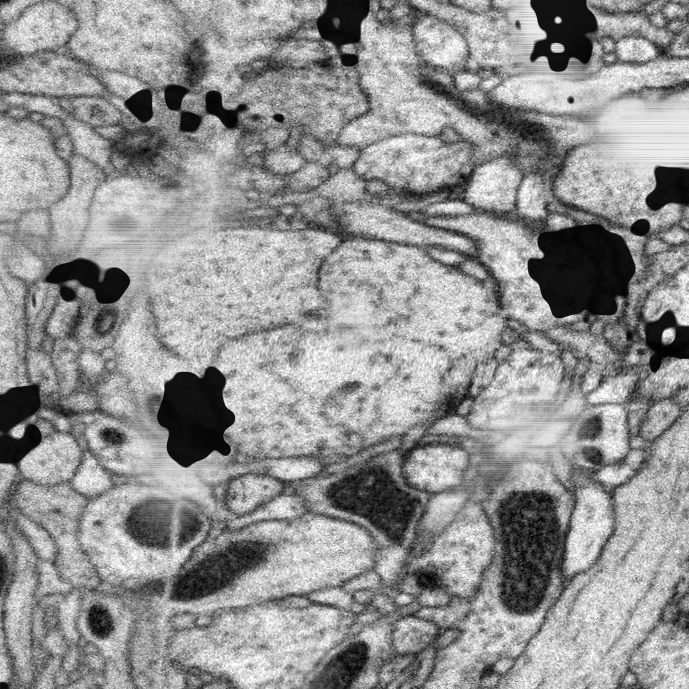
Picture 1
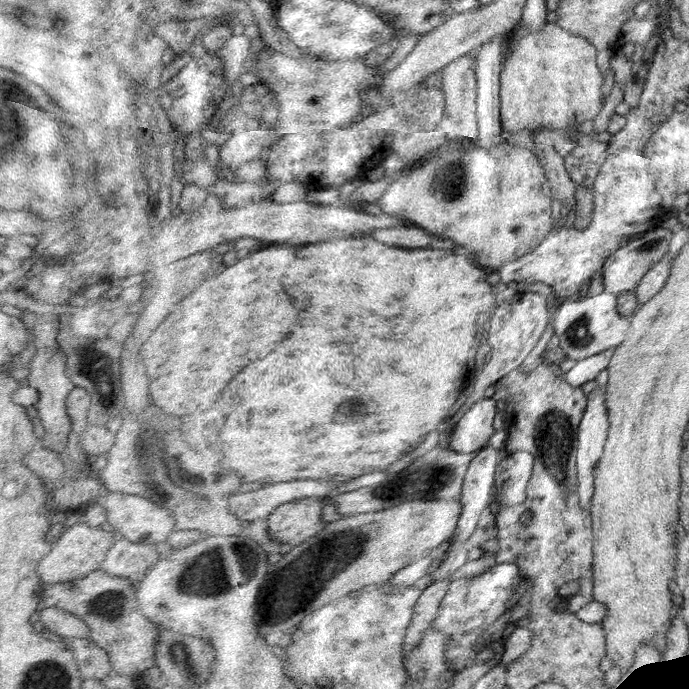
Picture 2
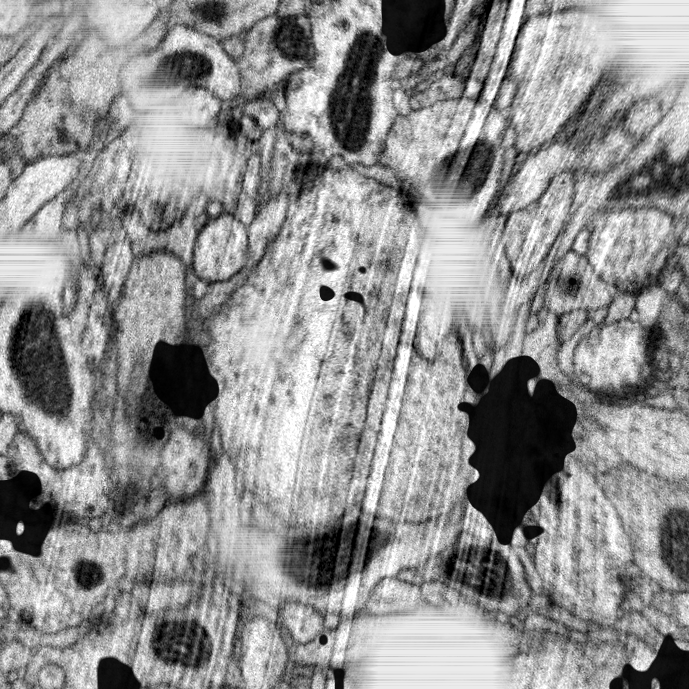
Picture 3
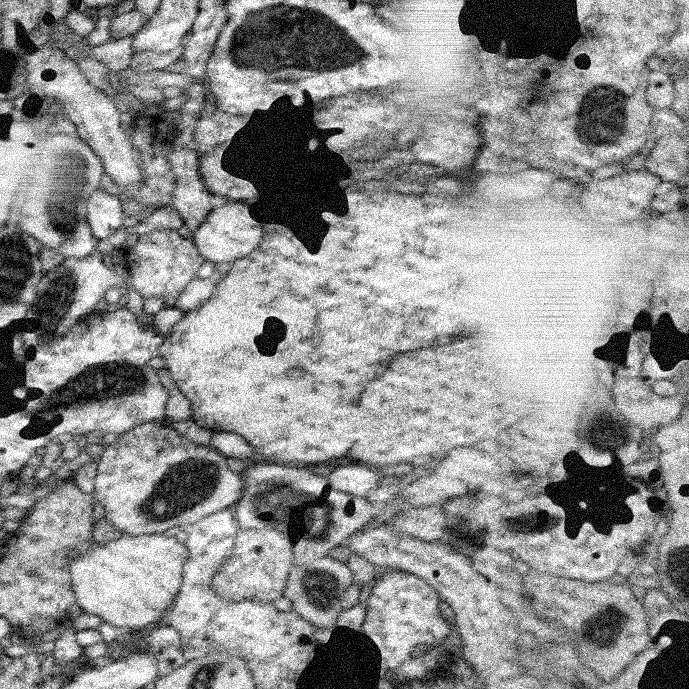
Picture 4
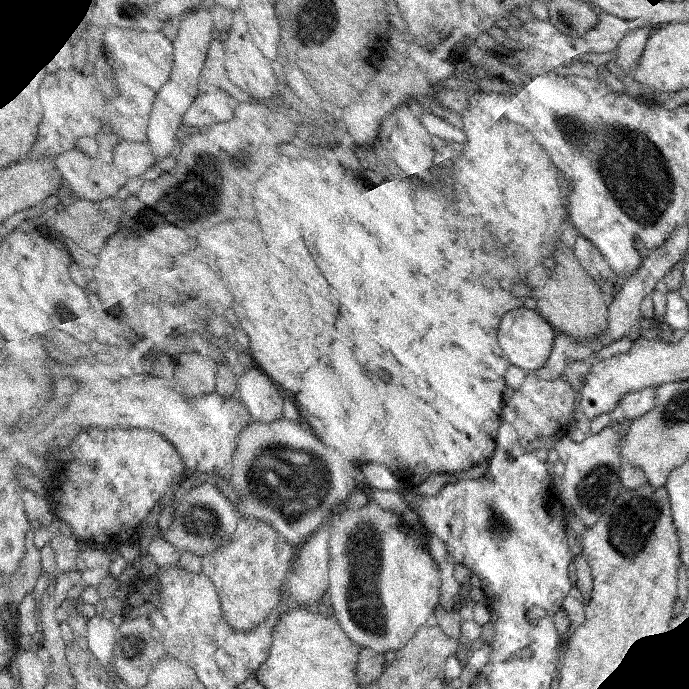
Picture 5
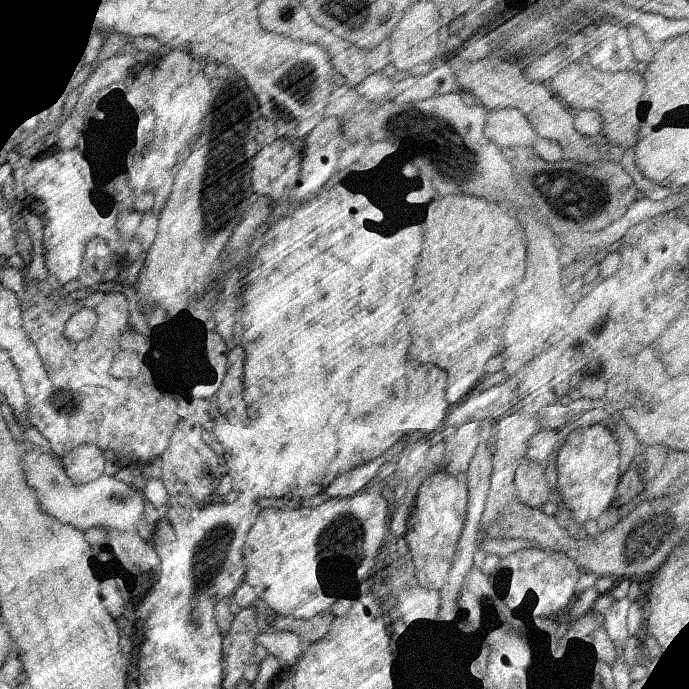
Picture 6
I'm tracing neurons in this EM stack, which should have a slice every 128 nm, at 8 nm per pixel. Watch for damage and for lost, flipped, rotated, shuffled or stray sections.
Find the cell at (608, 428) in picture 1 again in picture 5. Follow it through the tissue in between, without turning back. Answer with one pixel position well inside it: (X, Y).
(659, 443)

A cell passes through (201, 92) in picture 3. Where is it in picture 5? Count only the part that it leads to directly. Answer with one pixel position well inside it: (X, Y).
(635, 407)

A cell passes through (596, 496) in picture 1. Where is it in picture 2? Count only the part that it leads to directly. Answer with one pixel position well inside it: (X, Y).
(594, 430)

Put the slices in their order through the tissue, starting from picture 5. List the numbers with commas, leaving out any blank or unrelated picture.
5, 4, 3, 6, 2, 1

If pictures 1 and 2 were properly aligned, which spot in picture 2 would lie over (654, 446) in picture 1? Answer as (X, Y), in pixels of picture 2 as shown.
(648, 311)

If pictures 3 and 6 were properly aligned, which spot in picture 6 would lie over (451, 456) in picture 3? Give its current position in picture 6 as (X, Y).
(501, 298)

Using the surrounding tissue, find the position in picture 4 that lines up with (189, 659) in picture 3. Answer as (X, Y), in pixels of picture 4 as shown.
(616, 124)

